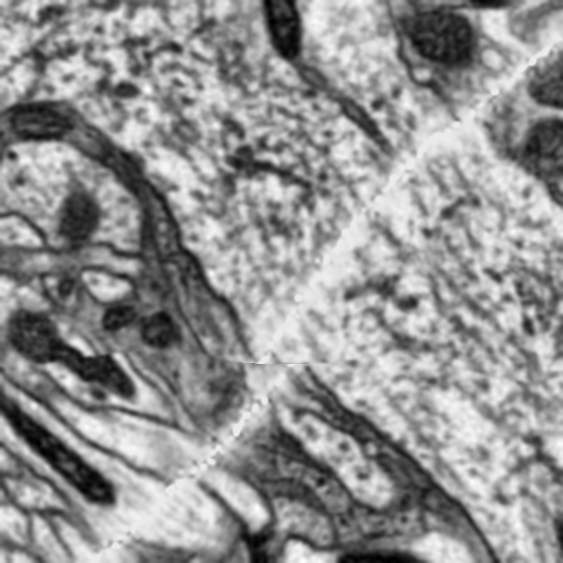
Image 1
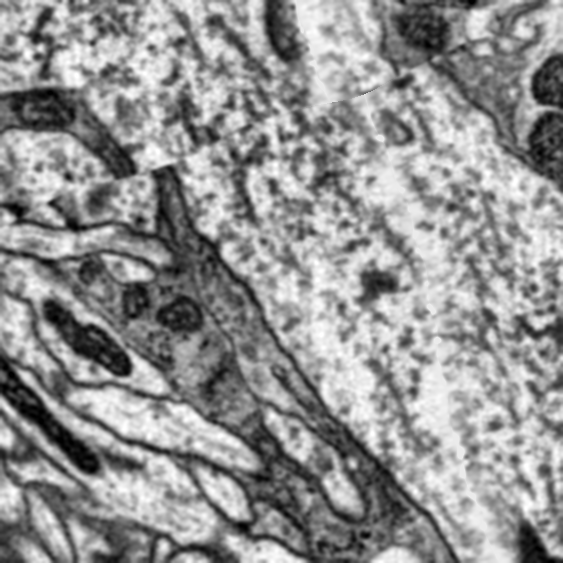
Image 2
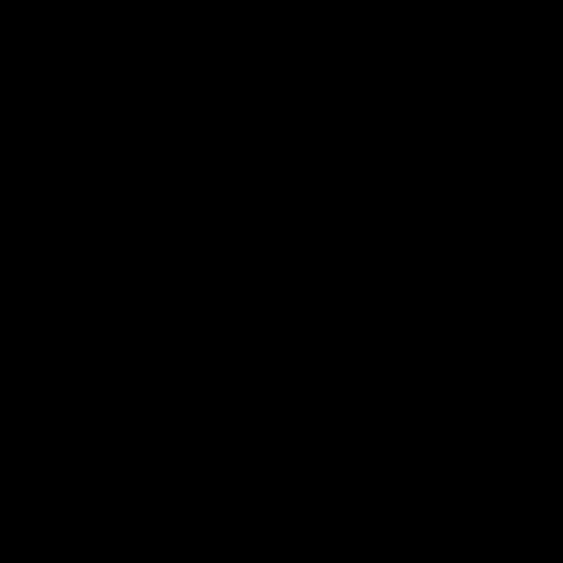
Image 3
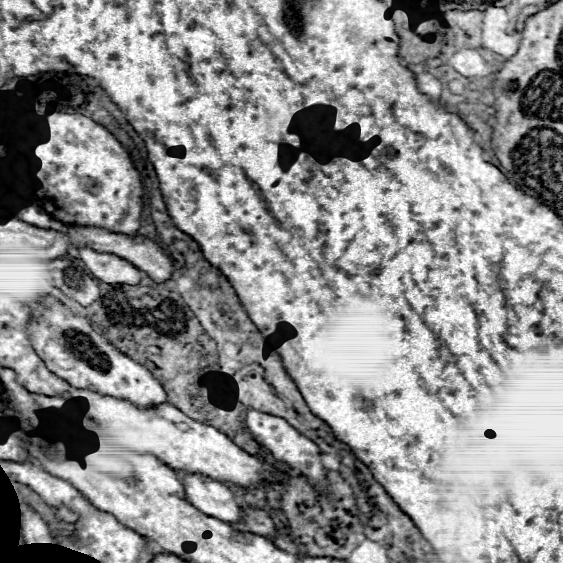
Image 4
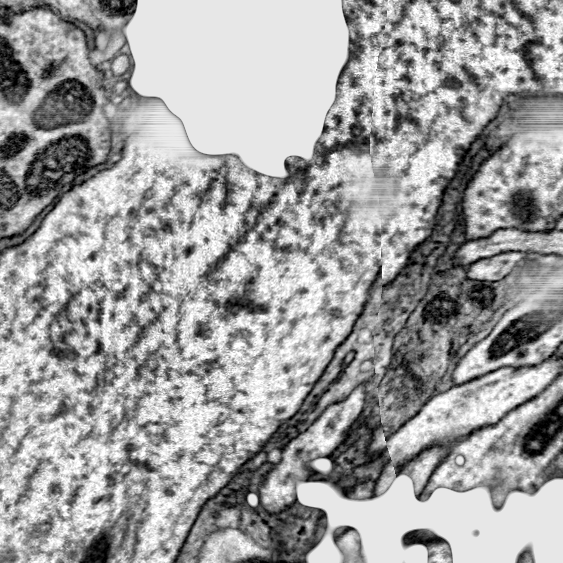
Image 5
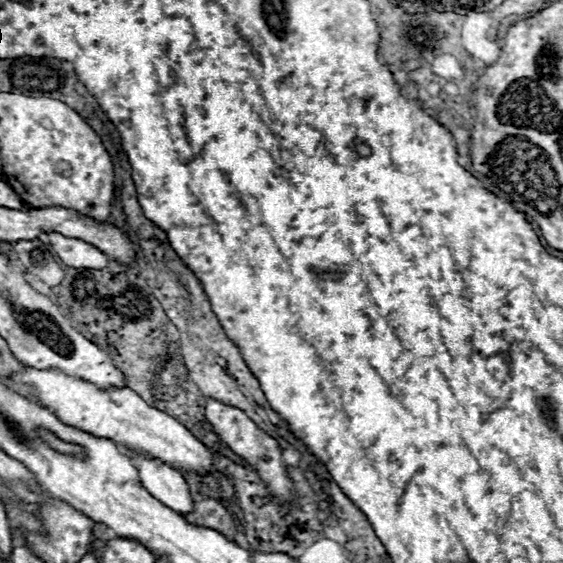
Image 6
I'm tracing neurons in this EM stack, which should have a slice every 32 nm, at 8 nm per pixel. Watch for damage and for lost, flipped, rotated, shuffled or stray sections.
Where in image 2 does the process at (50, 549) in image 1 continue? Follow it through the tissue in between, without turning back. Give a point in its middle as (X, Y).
(47, 524)

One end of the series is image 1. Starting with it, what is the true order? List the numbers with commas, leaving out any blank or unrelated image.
1, 5, 2, 6, 4

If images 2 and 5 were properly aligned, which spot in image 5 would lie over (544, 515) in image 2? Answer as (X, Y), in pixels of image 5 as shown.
(79, 536)

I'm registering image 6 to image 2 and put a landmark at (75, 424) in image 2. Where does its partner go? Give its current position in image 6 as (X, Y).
(17, 403)

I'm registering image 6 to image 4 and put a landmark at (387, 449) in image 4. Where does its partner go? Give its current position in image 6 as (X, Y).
(345, 448)

